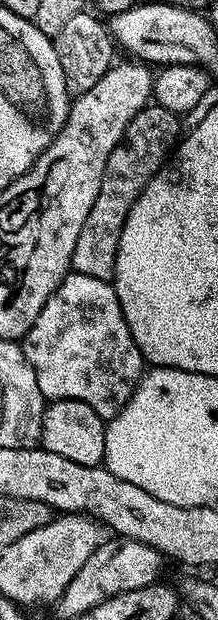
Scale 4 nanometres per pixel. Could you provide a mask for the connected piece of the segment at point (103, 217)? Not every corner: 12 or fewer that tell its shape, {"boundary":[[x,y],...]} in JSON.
{"boundary":[[142,108],[109,154],[72,272],[114,281],[125,218],[180,136]]}

